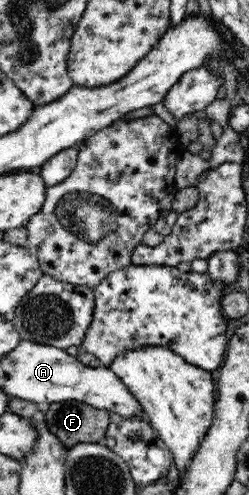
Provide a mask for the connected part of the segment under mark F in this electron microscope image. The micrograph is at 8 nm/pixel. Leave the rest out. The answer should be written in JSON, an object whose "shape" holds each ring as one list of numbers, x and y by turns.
{"shape":[[75,400,44,406,41,418,49,432,67,448,83,442,98,443,111,423,108,410]]}

